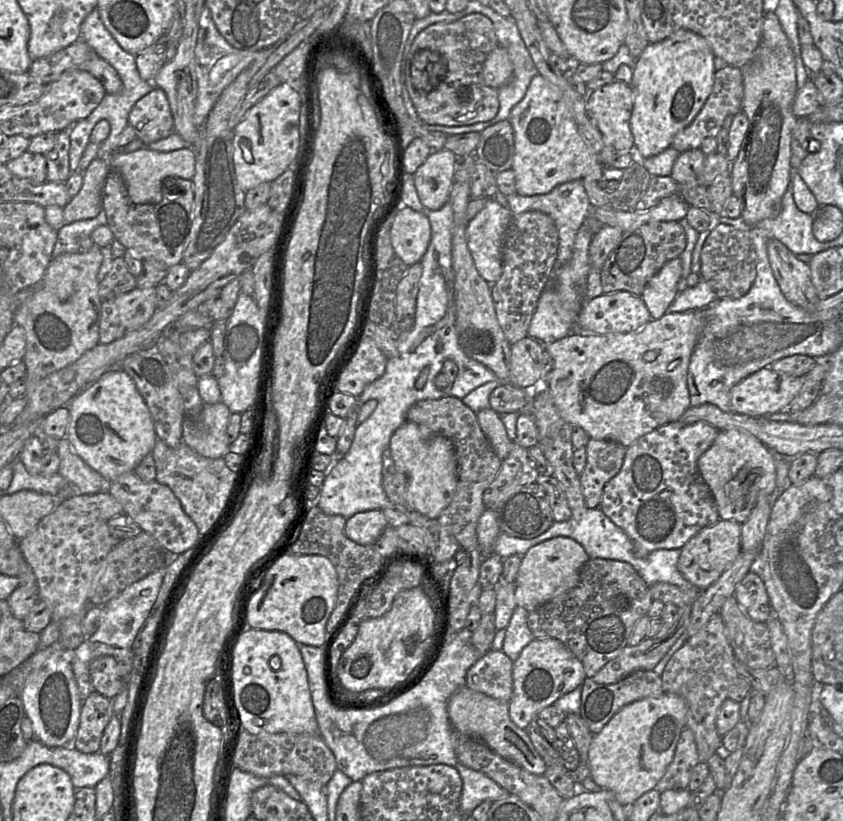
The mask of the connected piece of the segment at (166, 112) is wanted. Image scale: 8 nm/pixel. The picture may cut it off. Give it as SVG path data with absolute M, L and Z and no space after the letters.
M154 87L138 100L129 113L128 125L136 130L145 146L174 132L173 116L165 92Z

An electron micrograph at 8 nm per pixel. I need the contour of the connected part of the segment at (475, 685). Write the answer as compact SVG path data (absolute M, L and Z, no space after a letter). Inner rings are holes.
M489 651L466 673L467 688L509 703L513 696L513 661L502 651Z

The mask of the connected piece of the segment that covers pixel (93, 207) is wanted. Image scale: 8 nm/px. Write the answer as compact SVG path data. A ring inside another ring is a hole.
M106 156L95 158L83 172L80 191L63 207L65 224L95 218L102 208L102 191L111 170Z

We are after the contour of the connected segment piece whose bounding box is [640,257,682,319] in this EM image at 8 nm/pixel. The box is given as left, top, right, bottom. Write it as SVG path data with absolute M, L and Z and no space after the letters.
M680 258L668 261L646 284L641 298L647 307L651 319L659 319L678 294L682 264Z

